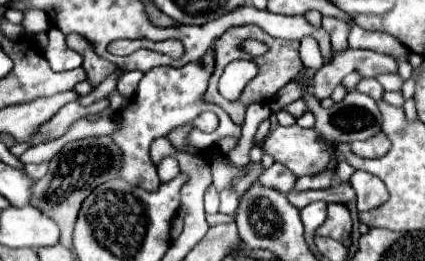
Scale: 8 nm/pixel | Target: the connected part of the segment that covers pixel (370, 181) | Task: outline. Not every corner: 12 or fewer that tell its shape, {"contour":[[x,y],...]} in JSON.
{"contour":[[367,171],[349,183],[359,211],[375,209],[389,197],[385,183]]}

